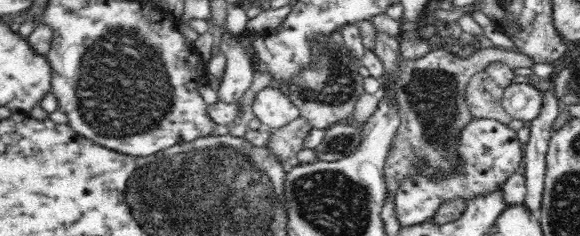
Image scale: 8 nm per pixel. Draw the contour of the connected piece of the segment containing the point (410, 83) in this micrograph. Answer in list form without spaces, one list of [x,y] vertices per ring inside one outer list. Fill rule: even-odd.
[[[377,33],[375,45],[375,55],[382,61],[383,66],[380,92],[384,89],[388,93],[390,103],[397,107],[397,116],[400,119],[384,167],[386,192],[391,199],[396,197],[399,187],[409,177],[415,177],[415,175],[426,177],[426,179],[437,179],[437,175],[451,177],[463,169],[465,162],[459,156],[459,145],[461,145],[463,131],[469,127],[469,123],[474,119],[469,104],[467,104],[467,87],[469,87],[469,81],[475,73],[485,70],[485,67],[491,63],[499,63],[499,61],[513,70],[517,67],[530,68],[534,63],[533,59],[529,59],[526,55],[521,55],[514,50],[496,50],[491,47],[479,47],[476,54],[466,59],[452,53],[451,47],[450,50],[449,48],[429,50],[426,55],[419,56],[415,60],[407,60],[403,58],[400,43],[393,36],[380,33]]]

